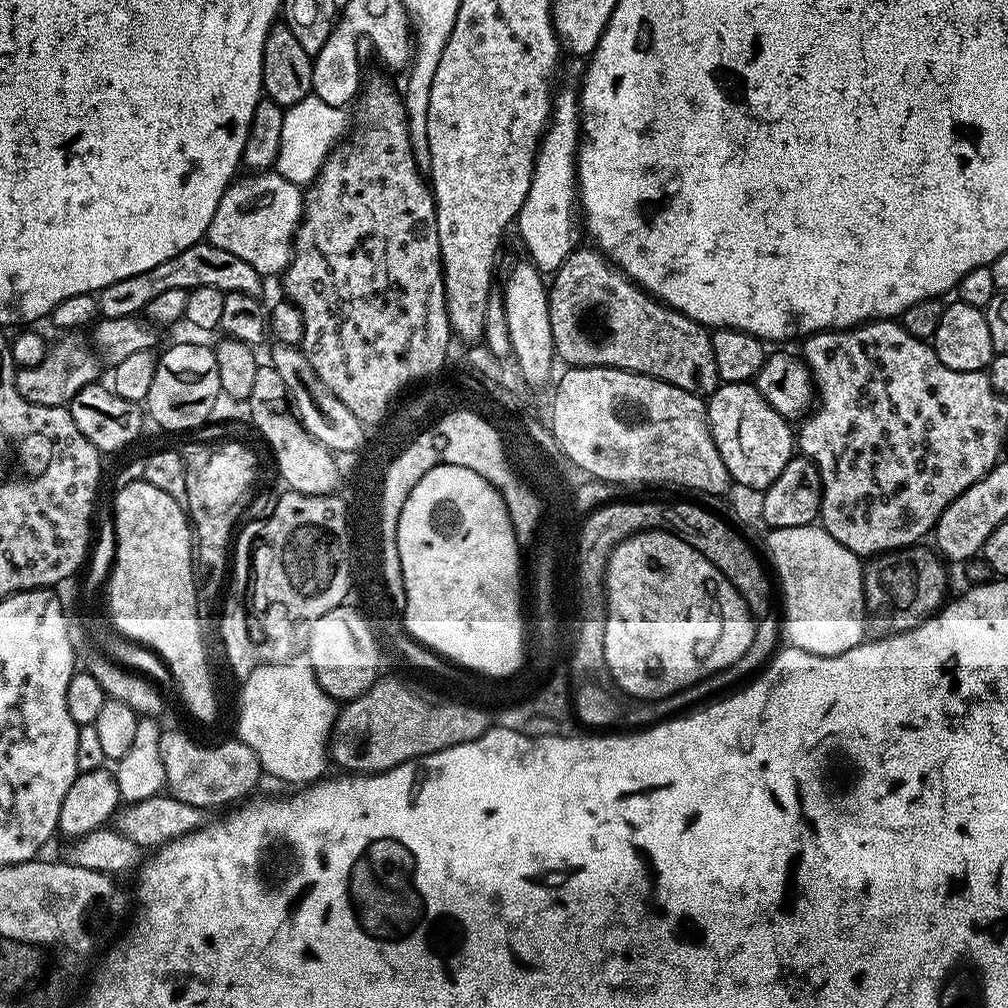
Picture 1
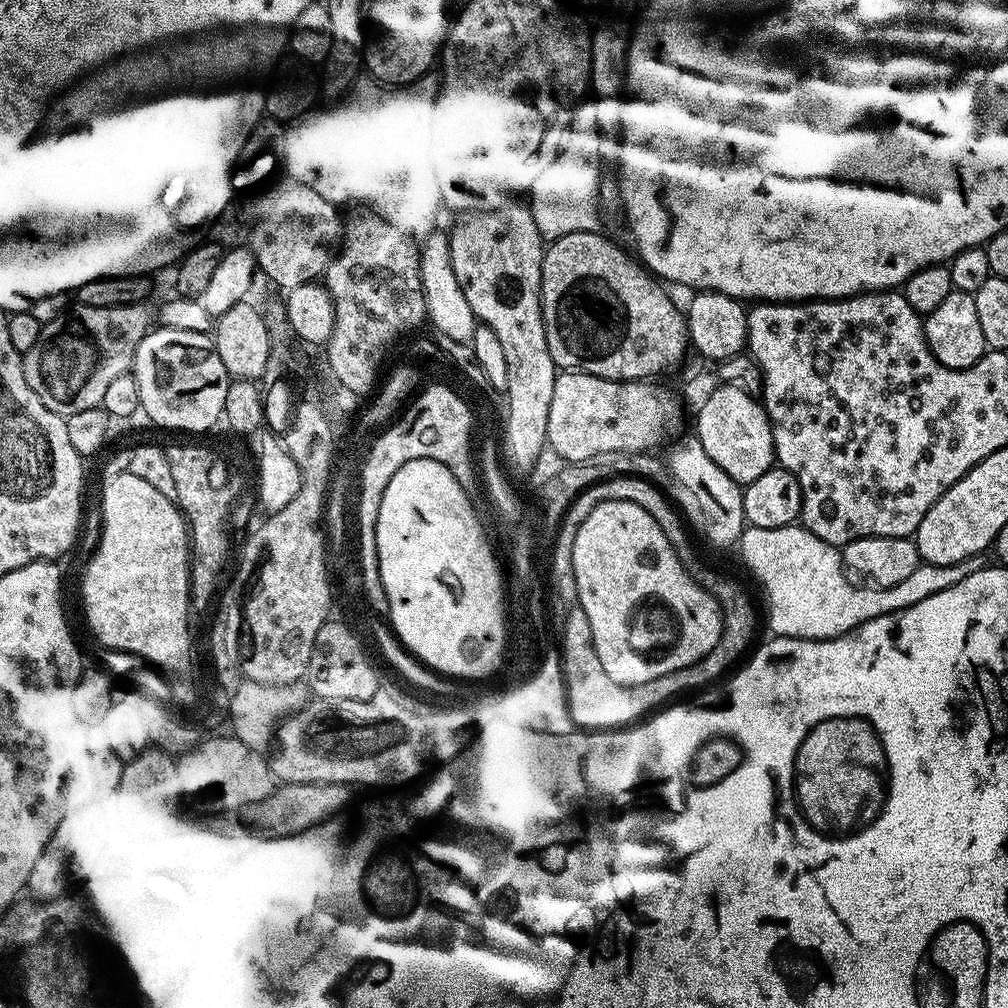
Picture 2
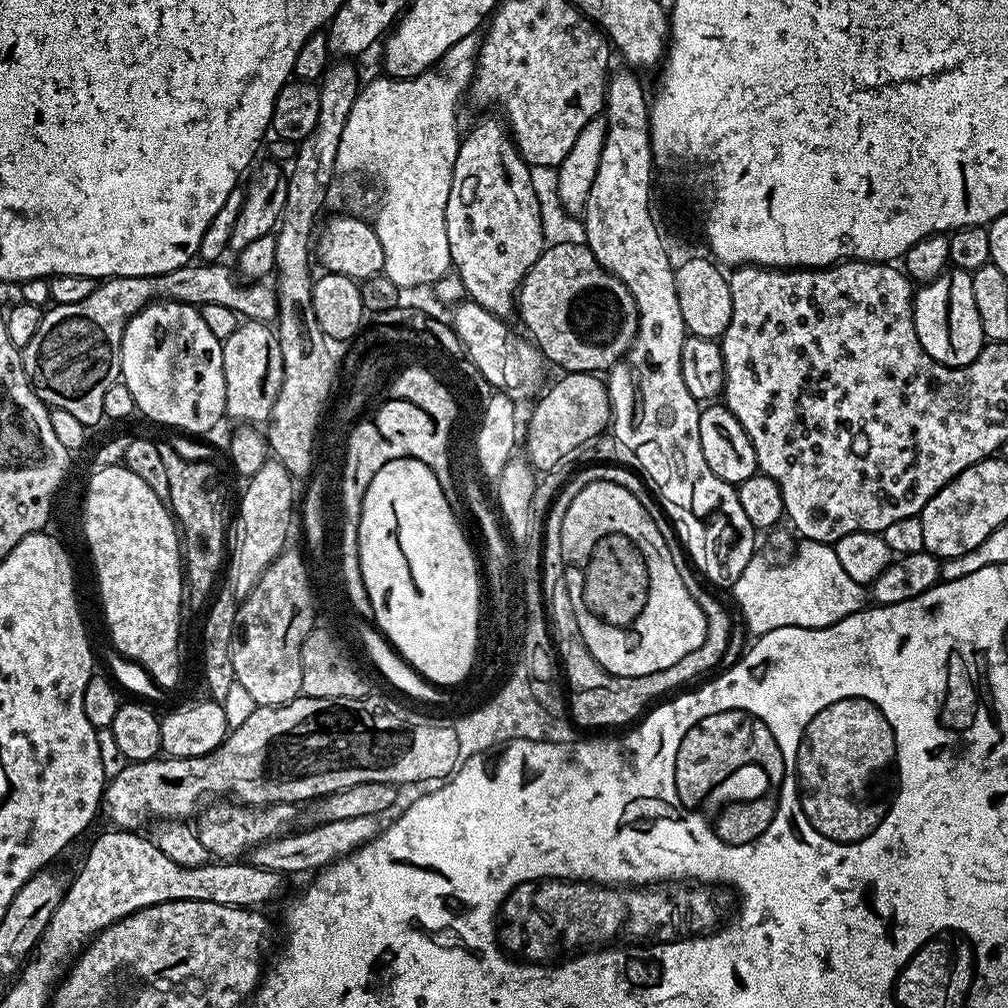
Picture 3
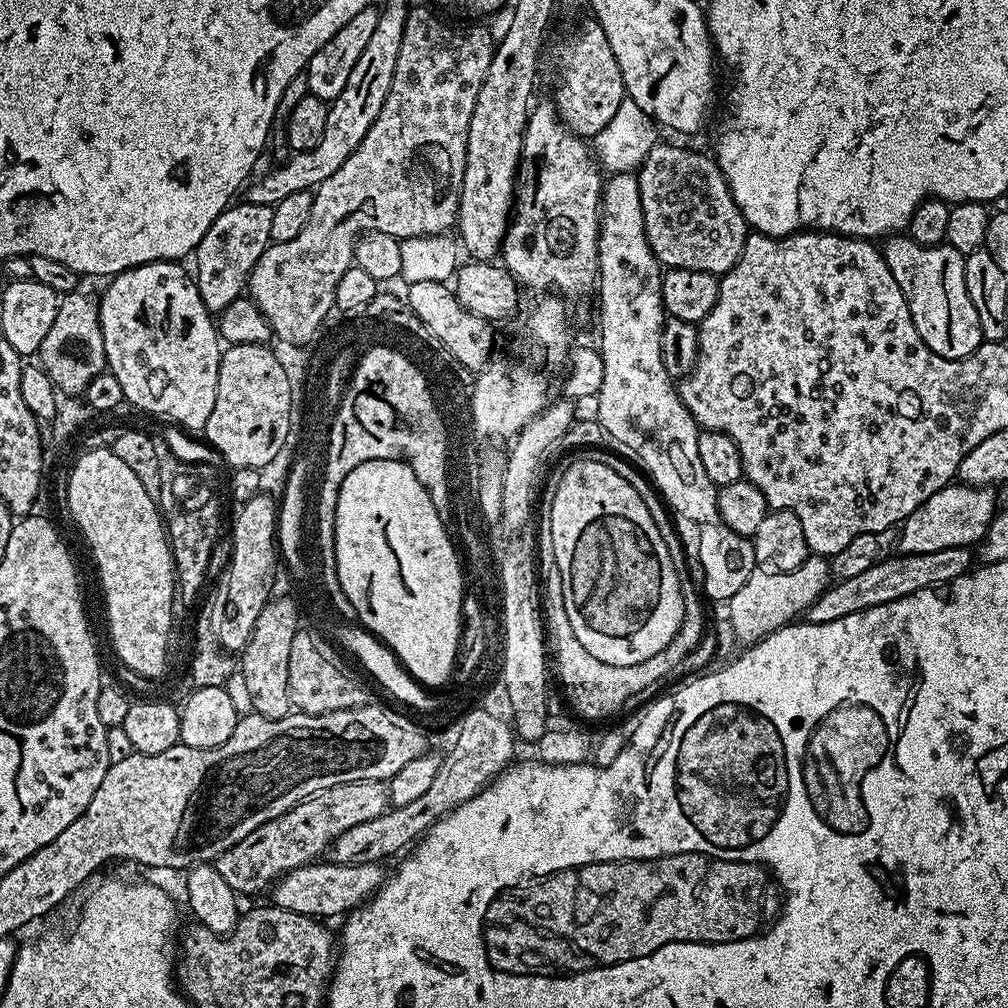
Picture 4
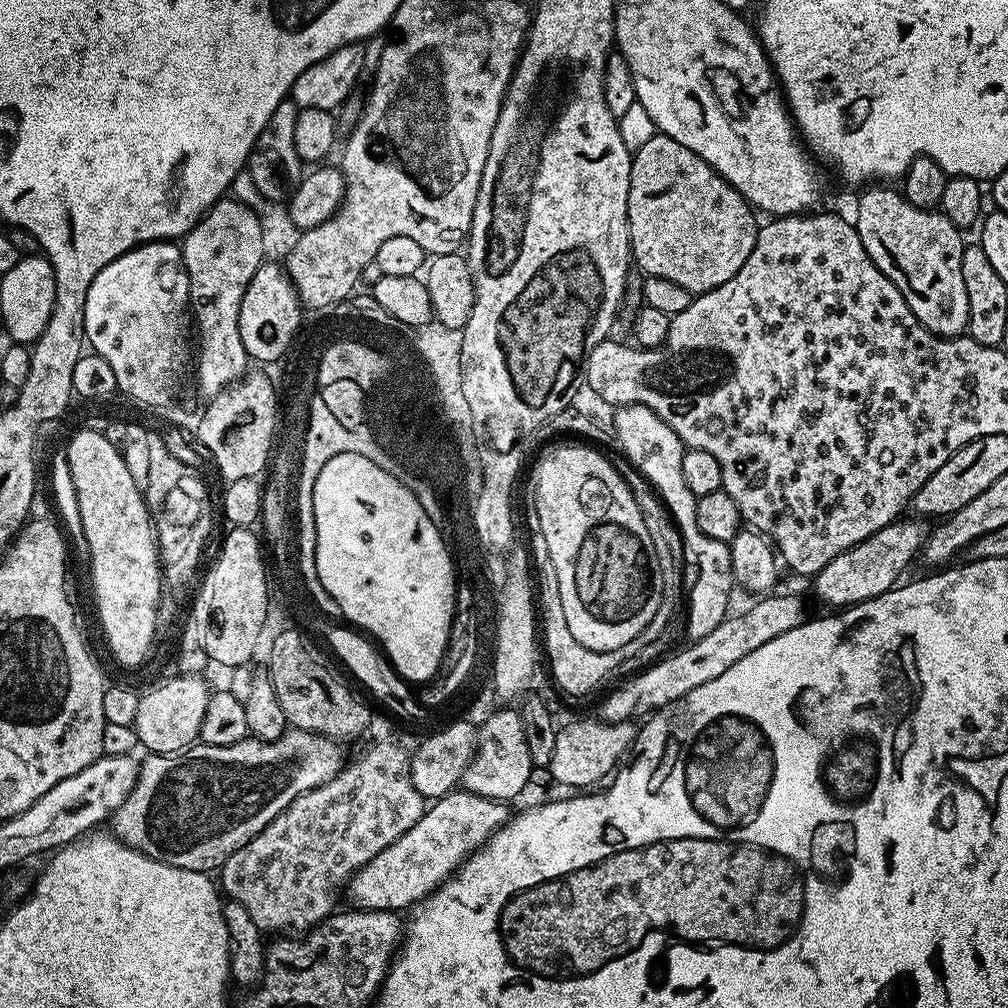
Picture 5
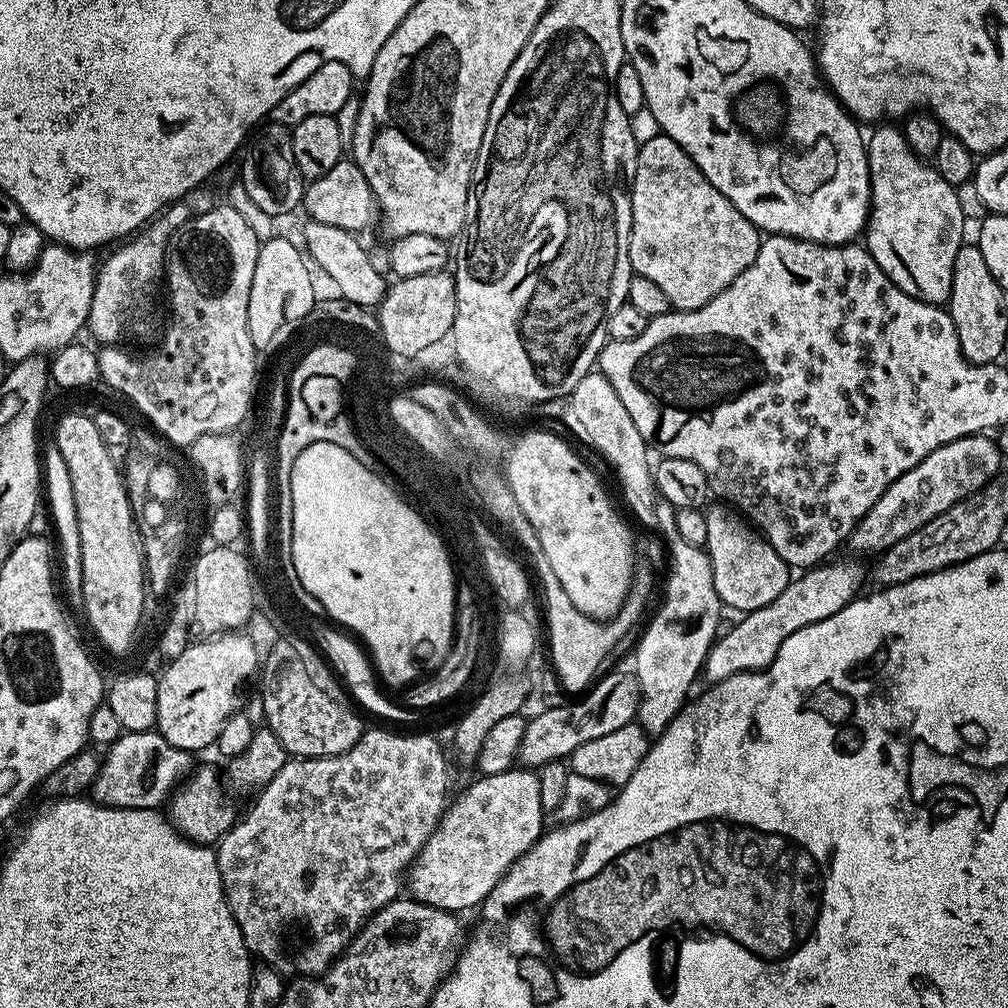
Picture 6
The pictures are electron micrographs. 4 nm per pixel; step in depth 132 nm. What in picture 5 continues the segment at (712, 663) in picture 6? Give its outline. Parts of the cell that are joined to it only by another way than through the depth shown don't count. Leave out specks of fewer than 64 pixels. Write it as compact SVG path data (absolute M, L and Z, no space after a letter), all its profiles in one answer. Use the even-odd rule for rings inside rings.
M897 518L882 530L870 534L870 538L858 542L842 554L838 554L838 558L834 558L825 568L816 573L814 583L816 583L817 598L833 604L836 607L833 609L840 610L845 606L861 604L863 600L869 600L897 587L898 581L901 579L899 576L907 570L908 563L915 556L921 555L930 531L929 525L924 525L927 523L923 519L904 519Z

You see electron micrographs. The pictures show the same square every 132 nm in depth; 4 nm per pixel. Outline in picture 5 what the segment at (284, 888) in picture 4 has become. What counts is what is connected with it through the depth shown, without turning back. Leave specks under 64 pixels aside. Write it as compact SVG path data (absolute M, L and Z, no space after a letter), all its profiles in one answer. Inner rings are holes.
M463 790L447 792L422 814L418 822L414 822L414 826L410 826L410 830L406 830L406 834L402 834L402 838L386 846L382 854L374 854L374 858L370 858L366 866L362 866L352 875L346 885L346 896L348 892L349 898L356 903L353 905L360 910L399 913L400 908L411 909L431 896L469 856L473 856L479 848L483 848L501 828L507 825L510 819L508 808L507 803L482 798L473 792Z

